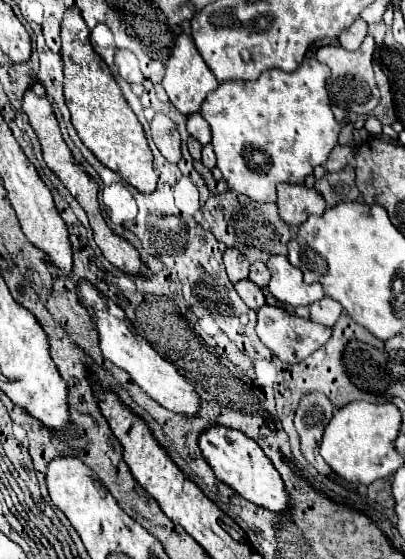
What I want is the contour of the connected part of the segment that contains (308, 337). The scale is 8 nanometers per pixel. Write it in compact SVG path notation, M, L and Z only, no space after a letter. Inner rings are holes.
M264 305L258 309L258 325L256 333L260 341L284 363L300 363L318 347L322 347L330 339L330 329L314 323L312 319L304 319L298 315L290 315L286 309L276 305Z

